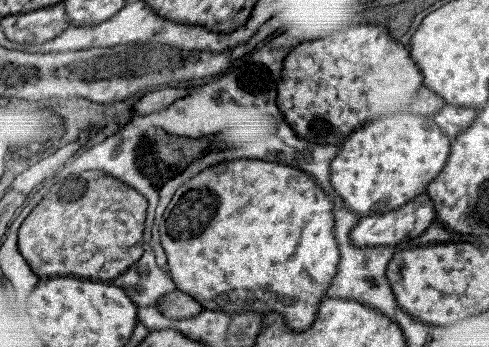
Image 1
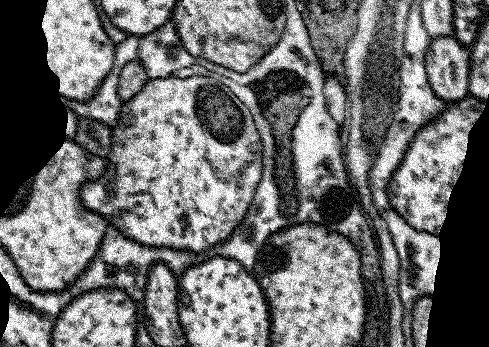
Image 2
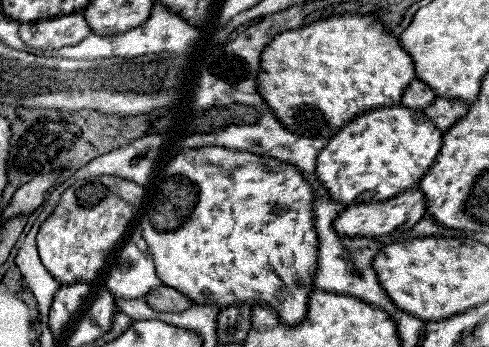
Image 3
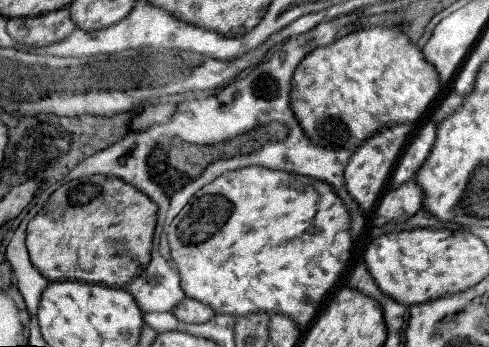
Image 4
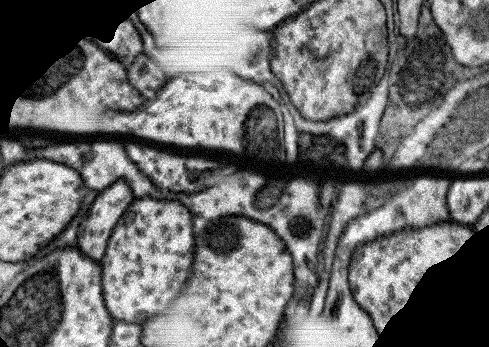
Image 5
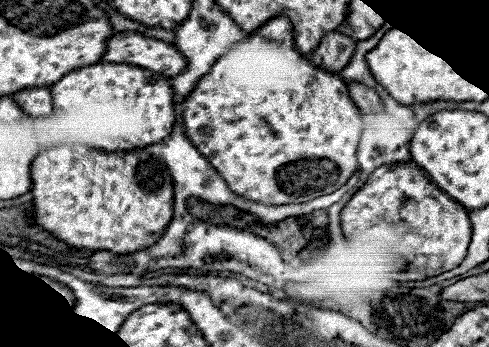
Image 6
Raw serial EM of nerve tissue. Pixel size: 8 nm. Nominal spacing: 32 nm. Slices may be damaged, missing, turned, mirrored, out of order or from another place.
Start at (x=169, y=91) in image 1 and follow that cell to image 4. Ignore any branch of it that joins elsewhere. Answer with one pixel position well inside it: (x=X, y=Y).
(x=154, y=116)

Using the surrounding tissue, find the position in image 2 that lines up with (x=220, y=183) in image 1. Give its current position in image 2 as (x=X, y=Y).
(x=241, y=147)

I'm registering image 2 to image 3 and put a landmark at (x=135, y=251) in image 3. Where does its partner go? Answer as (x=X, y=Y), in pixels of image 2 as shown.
(x=184, y=64)

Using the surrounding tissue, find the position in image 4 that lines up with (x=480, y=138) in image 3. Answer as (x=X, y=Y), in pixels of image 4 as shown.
(x=474, y=131)

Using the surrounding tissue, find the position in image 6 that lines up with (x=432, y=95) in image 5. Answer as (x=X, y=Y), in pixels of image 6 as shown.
(x=386, y=332)

